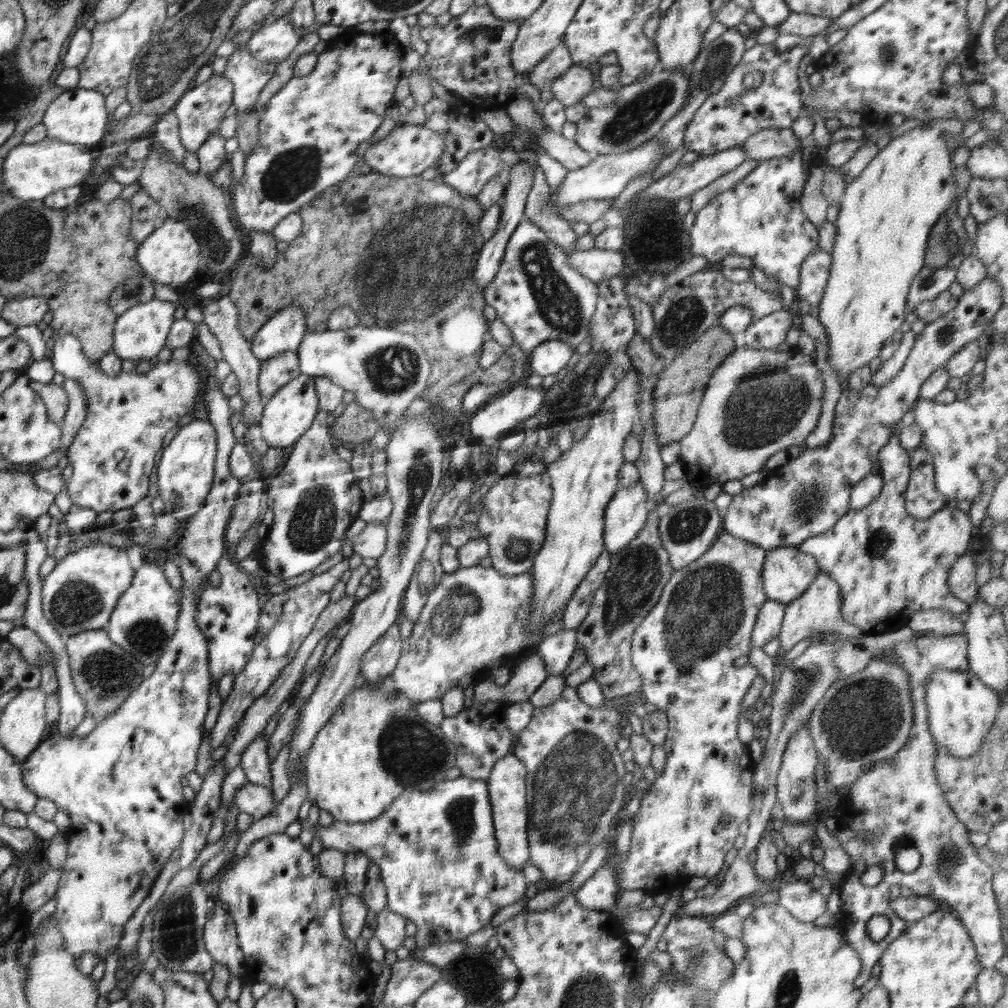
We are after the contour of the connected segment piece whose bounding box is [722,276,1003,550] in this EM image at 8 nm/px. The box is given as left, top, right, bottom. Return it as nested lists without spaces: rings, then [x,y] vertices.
[[[990,276],[980,280],[978,286],[974,286],[972,290],[966,290],[958,299],[958,304],[954,310],[946,312],[946,316],[940,316],[934,322],[927,323],[923,332],[917,334],[905,366],[900,369],[898,375],[890,383],[882,387],[870,384],[860,391],[852,389],[842,391],[835,406],[832,438],[826,444],[800,451],[798,458],[786,462],[784,466],[779,468],[780,476],[776,476],[776,480],[768,480],[768,490],[766,490],[766,482],[764,482],[764,484],[758,484],[753,488],[744,489],[742,493],[734,496],[728,509],[722,513],[722,531],[734,538],[740,538],[741,541],[760,546],[760,548],[774,550],[774,548],[782,547],[798,548],[808,538],[825,534],[831,530],[832,526],[835,526],[836,522],[839,522],[839,519],[851,510],[849,501],[852,488],[862,478],[867,478],[868,474],[877,471],[880,450],[890,440],[896,424],[919,398],[922,383],[938,367],[945,366],[949,358],[964,345],[977,339],[987,324],[992,322],[992,317],[1002,305],[1002,288]]]

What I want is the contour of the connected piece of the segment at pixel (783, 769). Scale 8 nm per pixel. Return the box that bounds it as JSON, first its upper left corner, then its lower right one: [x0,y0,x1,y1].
[776,721,820,823]

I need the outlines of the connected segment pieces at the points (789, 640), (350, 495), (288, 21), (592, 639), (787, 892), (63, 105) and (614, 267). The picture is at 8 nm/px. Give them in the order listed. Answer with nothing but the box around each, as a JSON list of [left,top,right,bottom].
[[777,570,864,654],[253,410,364,578],[248,15,303,63],[576,510,673,702],[777,878,827,922],[41,87,108,145],[568,248,626,283]]

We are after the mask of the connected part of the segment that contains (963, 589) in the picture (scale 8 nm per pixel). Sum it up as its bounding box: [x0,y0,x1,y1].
[948,553,979,604]

